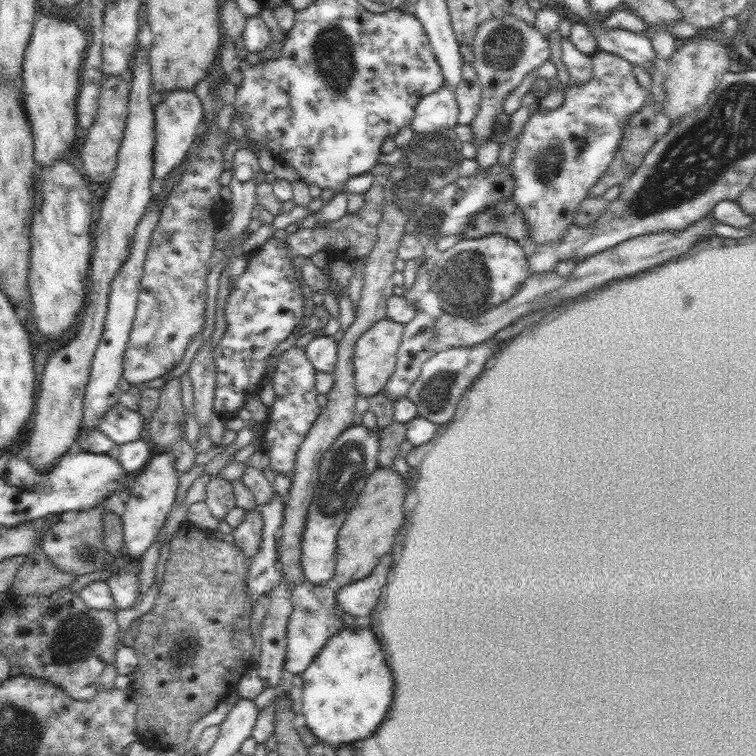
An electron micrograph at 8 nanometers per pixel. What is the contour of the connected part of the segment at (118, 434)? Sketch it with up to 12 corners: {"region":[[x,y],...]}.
{"region":[[118,402],[98,429],[121,445],[142,438],[138,411]]}

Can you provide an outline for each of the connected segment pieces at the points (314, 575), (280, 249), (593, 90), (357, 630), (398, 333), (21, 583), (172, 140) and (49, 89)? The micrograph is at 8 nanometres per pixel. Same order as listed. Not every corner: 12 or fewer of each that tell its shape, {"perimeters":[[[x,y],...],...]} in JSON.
{"perimeters":[[[353,424],[324,453],[300,560],[334,577],[338,533],[379,467],[376,429]],[[283,234],[224,306],[213,409],[231,418],[304,317]],[[598,50],[532,113],[509,164],[535,247],[555,242],[650,93]],[[366,621],[330,639],[303,678],[320,743],[372,737],[394,680]],[[375,322],[354,347],[359,394],[374,396],[395,373],[404,325]],[[39,549],[26,555],[8,593],[49,595],[76,574],[56,568]],[[194,91],[153,107],[152,194],[182,164],[204,119]],[[42,13],[23,59],[38,167],[76,138],[86,34]]]}

